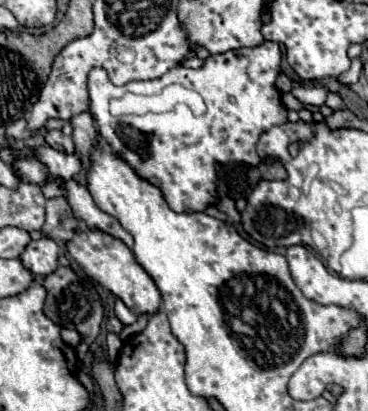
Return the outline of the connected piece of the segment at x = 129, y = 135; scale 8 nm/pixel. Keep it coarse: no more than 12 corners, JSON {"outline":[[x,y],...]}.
{"outline":[[278,43],[116,87],[100,135],[174,211],[286,123]]}

